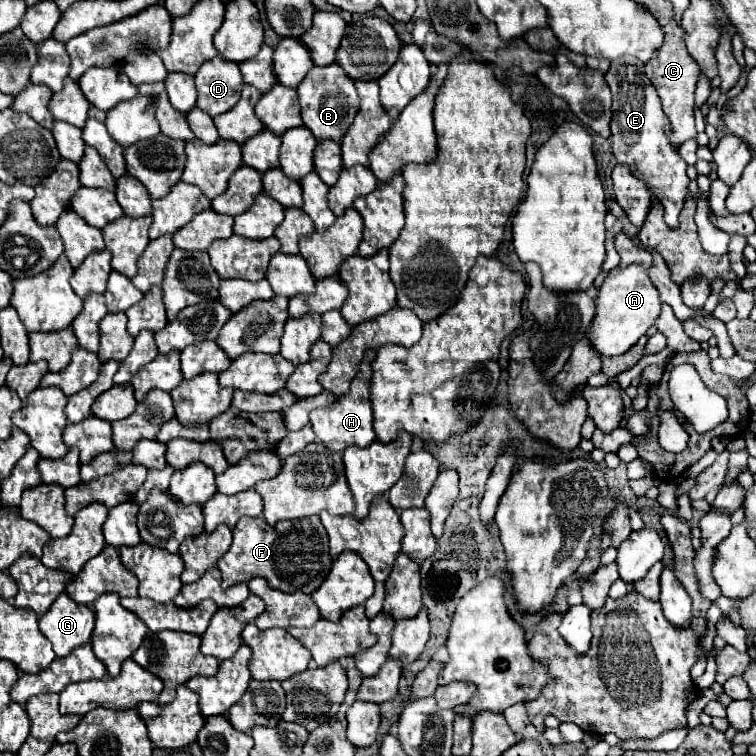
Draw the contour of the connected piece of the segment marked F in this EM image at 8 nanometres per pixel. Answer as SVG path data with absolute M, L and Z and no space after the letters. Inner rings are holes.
M308 516L300 520L284 520L276 526L268 526L264 518L240 518L232 530L234 540L230 550L220 558L218 568L222 572L222 584L246 584L248 580L262 576L268 586L280 592L312 594L328 576L332 558L328 552L328 536L320 522L320 516Z

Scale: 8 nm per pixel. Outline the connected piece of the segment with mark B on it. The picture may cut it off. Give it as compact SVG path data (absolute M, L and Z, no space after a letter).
M330 64L328 68L312 68L308 78L298 86L298 100L302 108L304 126L314 134L316 140L334 140L340 142L348 132L356 112L358 112L358 94L354 82L346 76L340 64Z

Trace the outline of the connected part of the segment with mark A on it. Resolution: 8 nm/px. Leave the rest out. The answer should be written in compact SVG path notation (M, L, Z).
M624 230L616 234L614 244L620 254L620 264L610 270L600 286L600 292L596 296L596 316L588 330L592 346L600 352L602 358L620 356L628 348L632 348L638 338L644 336L646 330L656 322L662 308L660 292L648 276L648 270L652 266L652 254L640 248L634 238L630 238Z

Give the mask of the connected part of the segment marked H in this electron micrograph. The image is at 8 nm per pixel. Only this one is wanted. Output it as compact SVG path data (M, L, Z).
M366 352L362 360L362 368L352 380L352 388L348 396L340 396L332 408L318 408L310 412L310 424L314 434L324 442L324 446L332 452L344 452L348 446L370 446L376 436L372 430L372 404L370 404L370 382L372 382L372 362L376 358L376 352Z

